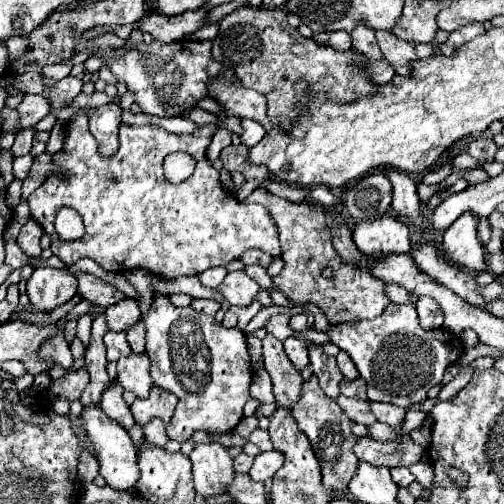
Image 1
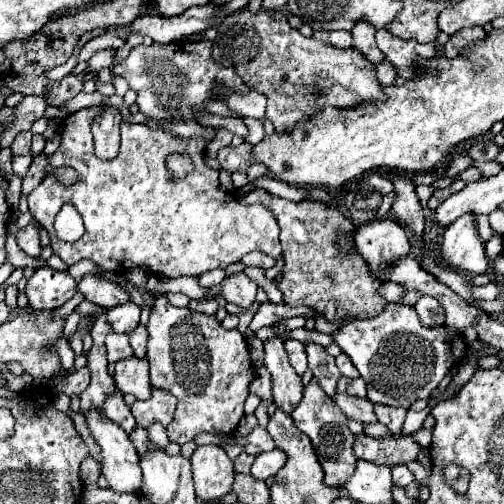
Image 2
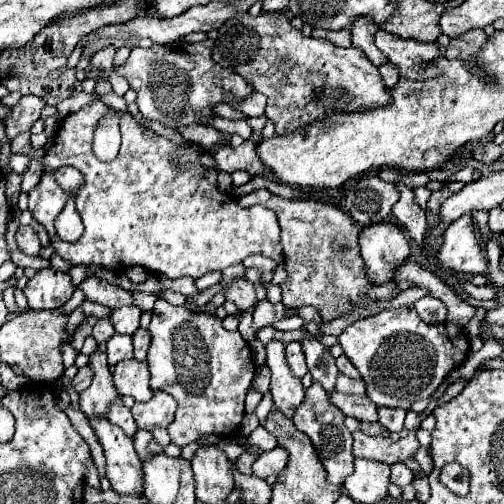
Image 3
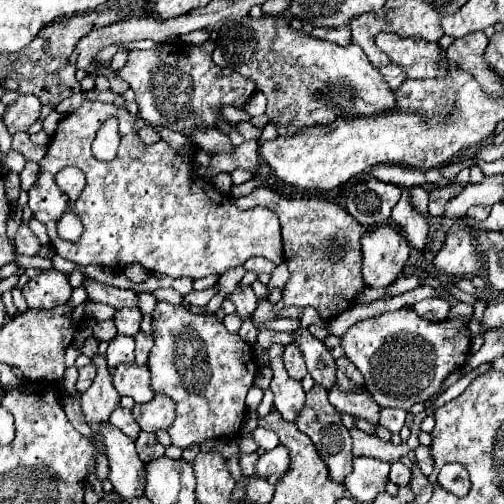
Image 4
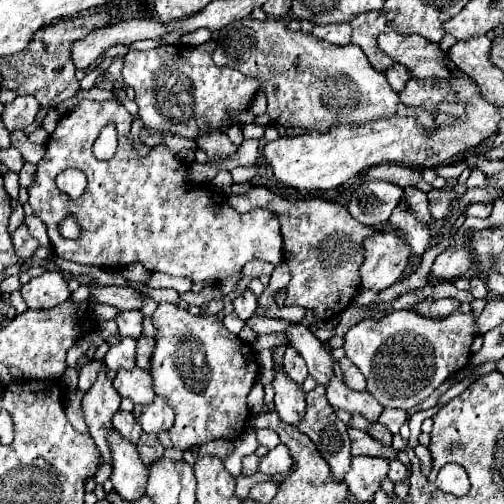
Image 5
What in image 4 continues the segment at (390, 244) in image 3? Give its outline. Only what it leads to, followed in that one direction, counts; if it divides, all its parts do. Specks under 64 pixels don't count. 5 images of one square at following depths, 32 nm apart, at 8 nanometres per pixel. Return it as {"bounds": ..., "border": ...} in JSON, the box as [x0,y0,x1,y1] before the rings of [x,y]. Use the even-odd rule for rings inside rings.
{"bounds":[362,226,410,288],"border":[[[376,226],[362,238],[364,284],[370,288],[390,286],[404,270],[410,246],[392,226]]]}

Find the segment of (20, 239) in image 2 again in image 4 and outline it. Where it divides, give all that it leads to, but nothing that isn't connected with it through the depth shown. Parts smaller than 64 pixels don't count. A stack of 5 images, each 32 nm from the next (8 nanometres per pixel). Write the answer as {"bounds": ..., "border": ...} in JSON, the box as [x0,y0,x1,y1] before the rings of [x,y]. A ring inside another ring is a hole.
{"bounds":[14,224,40,256],"border":[[[22,224],[14,236],[14,248],[16,248],[16,254],[22,254],[22,256],[34,256],[38,250],[40,250],[40,244],[38,244],[38,238],[30,232],[30,228],[26,224]]]}

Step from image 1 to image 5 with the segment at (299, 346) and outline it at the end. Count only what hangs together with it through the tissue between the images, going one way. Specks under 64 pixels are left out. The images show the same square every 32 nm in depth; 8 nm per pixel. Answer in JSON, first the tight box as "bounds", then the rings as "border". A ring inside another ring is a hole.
{"bounds":[284,346,308,384],"border":[[[288,346],[286,354],[284,354],[284,370],[298,384],[302,384],[308,378],[308,368],[306,368],[304,360],[300,360],[300,354],[292,346]]]}

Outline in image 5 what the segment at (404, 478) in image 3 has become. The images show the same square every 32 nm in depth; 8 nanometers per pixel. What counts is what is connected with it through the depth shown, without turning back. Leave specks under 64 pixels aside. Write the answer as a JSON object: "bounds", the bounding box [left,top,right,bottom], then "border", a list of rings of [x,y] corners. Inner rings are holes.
{"bounds":[388,460,408,482],"border":[[[388,460],[388,464],[390,464],[390,472],[388,472],[388,478],[390,478],[392,482],[398,482],[398,480],[402,480],[402,478],[408,474],[406,466],[404,466],[400,460]]]}

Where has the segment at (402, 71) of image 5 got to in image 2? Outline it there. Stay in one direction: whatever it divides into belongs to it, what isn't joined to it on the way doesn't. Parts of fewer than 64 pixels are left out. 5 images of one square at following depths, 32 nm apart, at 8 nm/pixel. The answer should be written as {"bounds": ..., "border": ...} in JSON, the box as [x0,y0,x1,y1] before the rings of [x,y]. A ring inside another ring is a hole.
{"bounds":[376,60,398,86],"border":[[[384,60],[382,64],[376,66],[376,74],[378,74],[378,80],[382,82],[382,86],[392,86],[396,82],[396,76],[398,76],[396,68],[388,60]]]}

